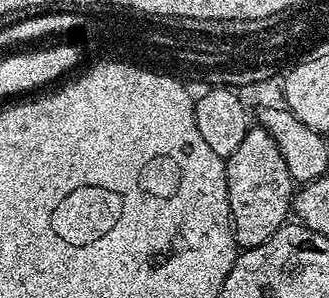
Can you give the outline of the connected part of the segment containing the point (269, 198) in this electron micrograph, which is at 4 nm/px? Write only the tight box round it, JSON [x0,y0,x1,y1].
[224,125,295,249]

